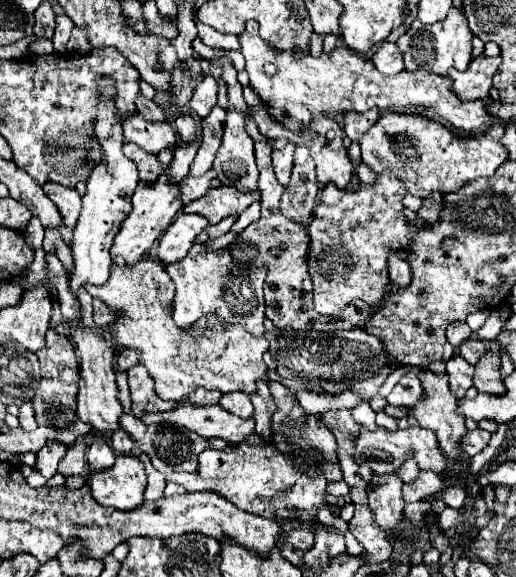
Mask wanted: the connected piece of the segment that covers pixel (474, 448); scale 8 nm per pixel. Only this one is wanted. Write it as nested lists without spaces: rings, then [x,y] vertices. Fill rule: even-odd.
[[[475,429],[475,431],[469,431],[469,435],[461,441],[461,447],[463,447],[463,451],[465,451],[469,457],[473,457],[473,455],[481,453],[481,451],[487,447],[489,439],[491,439],[491,433],[489,433],[489,431],[485,431],[485,429]]]

